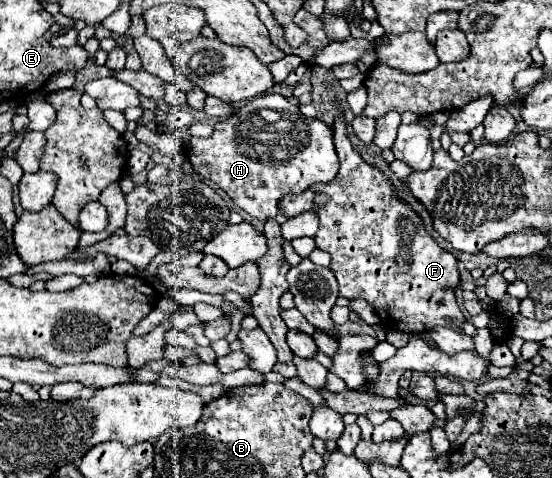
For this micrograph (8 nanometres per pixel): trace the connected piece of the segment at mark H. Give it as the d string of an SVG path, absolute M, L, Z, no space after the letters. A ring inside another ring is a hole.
M280 94L250 100L236 114L218 122L210 138L192 136L186 154L196 174L216 184L258 220L276 216L280 196L300 194L316 182L330 182L340 168L332 128L322 120L306 118L294 102Z

